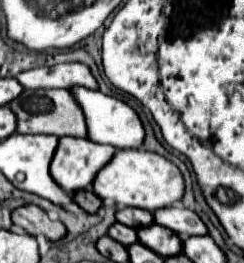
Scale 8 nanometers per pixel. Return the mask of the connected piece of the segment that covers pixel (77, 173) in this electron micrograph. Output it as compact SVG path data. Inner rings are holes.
M62 138L54 154L50 174L68 194L74 194L74 190L88 190L96 174L114 154L114 146L96 144L86 138Z

